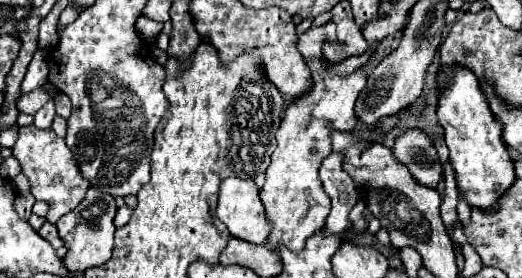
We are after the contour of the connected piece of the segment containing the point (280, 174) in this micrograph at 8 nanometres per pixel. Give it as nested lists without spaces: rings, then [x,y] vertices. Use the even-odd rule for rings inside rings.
[[[327,23],[315,29],[307,29],[297,35],[297,49],[303,55],[307,67],[311,69],[313,87],[303,95],[295,97],[293,103],[287,105],[281,125],[277,129],[277,149],[271,155],[271,165],[265,171],[265,185],[261,189],[261,201],[267,209],[269,221],[273,223],[273,231],[265,243],[265,247],[277,249],[277,243],[285,243],[293,251],[303,251],[305,241],[317,233],[331,211],[331,199],[323,191],[323,183],[319,177],[319,167],[325,157],[333,153],[333,131],[353,131],[357,125],[353,107],[357,95],[367,83],[367,75],[363,71],[353,71],[345,77],[333,75],[327,71],[333,63],[323,55],[323,43],[337,43],[335,25]]]

